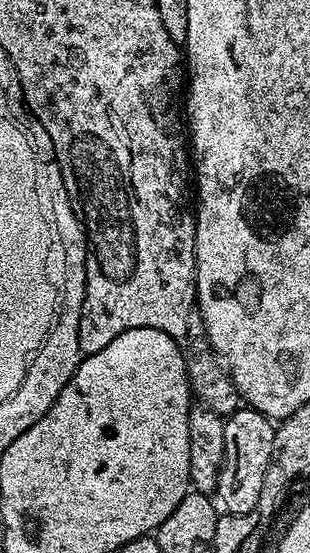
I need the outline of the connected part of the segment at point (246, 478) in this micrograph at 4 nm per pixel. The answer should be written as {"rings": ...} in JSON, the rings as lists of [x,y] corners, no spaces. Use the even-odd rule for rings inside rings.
{"rings":[[[250,407],[239,408],[236,413],[232,413],[230,417],[224,420],[223,426],[225,427],[225,451],[219,472],[219,482],[215,488],[217,501],[226,512],[248,513],[253,511],[253,507],[257,507],[257,499],[261,499],[261,487],[265,483],[265,475],[273,455],[276,426],[273,424],[272,418]]]}

